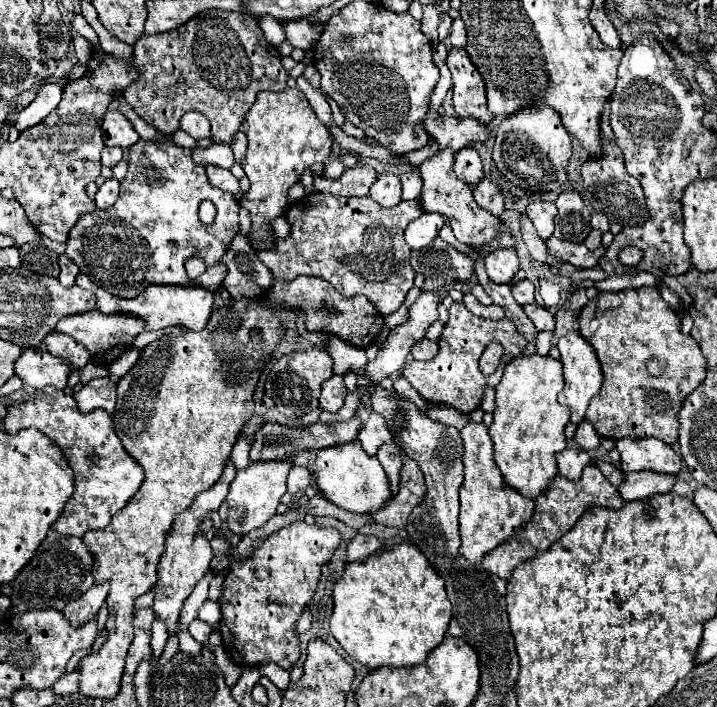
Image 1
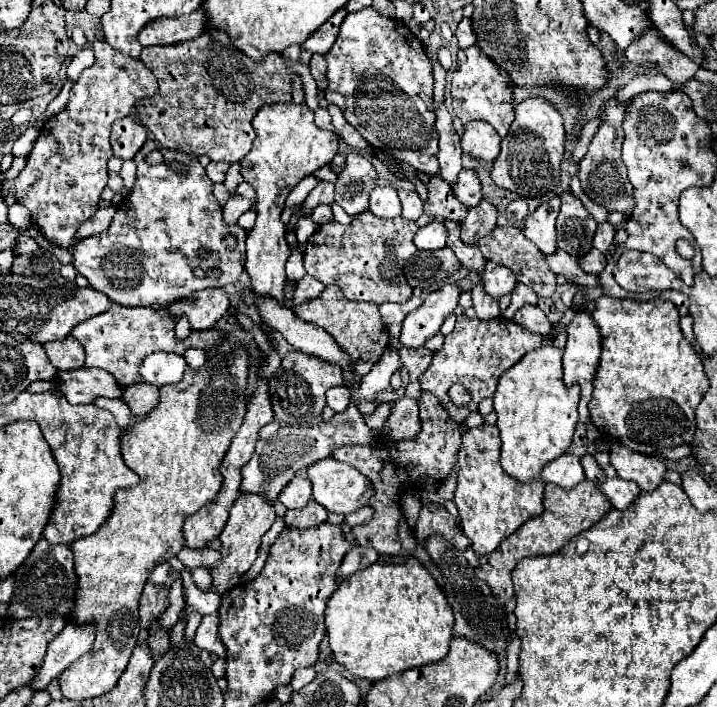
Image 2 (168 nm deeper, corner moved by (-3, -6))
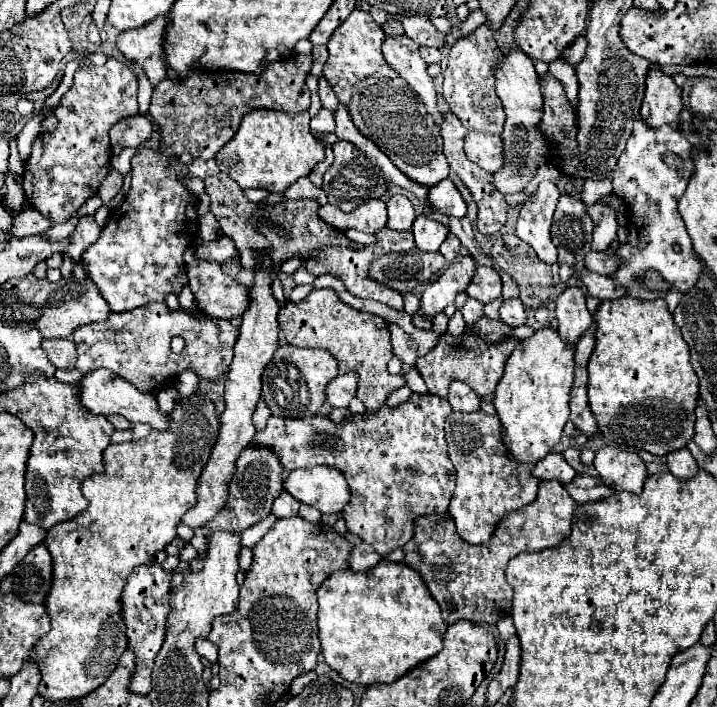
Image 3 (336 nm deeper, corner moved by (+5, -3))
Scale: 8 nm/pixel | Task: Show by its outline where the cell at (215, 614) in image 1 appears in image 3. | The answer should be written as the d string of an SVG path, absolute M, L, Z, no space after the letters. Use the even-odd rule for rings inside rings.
M198 638L194 646L196 646L196 652L198 652L200 656L204 656L204 658L210 660L210 662L216 662L216 658L218 658L218 648L216 648L208 638Z

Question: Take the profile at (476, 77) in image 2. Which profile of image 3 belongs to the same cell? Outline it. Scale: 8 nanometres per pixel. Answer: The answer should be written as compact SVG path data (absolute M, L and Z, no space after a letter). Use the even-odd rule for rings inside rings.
M482 24L470 36L456 40L450 48L448 64L444 74L444 100L450 106L450 112L458 116L458 120L468 130L482 130L488 134L500 134L506 114L502 108L502 100L496 94L496 78L494 70L504 60L498 42L494 40L492 30Z

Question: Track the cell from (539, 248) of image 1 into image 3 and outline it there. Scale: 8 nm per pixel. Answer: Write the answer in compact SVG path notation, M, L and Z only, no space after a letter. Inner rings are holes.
M576 270L578 280L582 280L582 284L586 286L586 292L590 296L596 296L600 300L614 300L614 298L622 298L626 294L626 288L616 286L608 276L602 274L594 274L590 270Z

